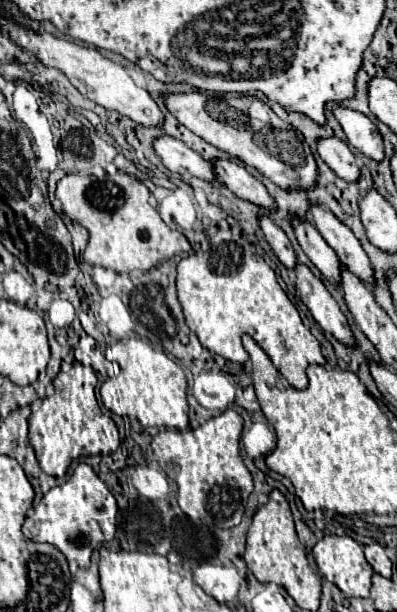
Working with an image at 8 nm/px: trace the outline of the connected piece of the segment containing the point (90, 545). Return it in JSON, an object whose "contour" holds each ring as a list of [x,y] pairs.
{"contour":[[[79,464],[73,476],[63,484],[51,488],[43,500],[25,519],[22,532],[33,542],[53,544],[67,560],[75,560],[79,568],[89,568],[93,550],[107,540],[113,540],[117,524],[117,502],[105,482],[93,472],[91,466]]]}

